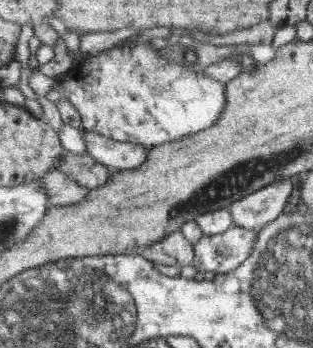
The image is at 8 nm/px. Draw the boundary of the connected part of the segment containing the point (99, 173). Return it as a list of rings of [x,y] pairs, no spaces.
[[[65,153],[60,157],[61,165],[59,170],[66,173],[72,181],[78,185],[91,189],[104,186],[110,180],[114,171],[106,165],[98,163],[94,157],[89,154]]]

